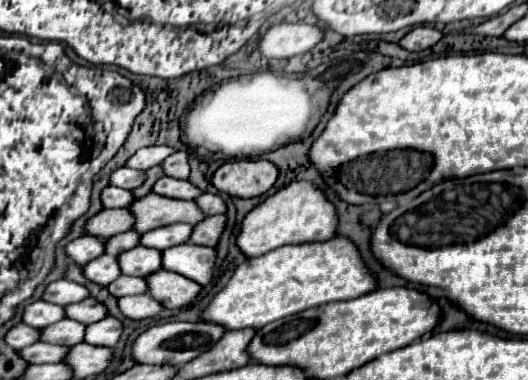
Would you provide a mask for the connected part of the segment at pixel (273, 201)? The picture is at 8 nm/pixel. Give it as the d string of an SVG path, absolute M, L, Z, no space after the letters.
M295 181L279 189L277 193L269 195L243 219L237 245L247 257L257 257L289 243L325 241L337 233L337 225L339 225L337 209L325 197L325 193L311 181Z

